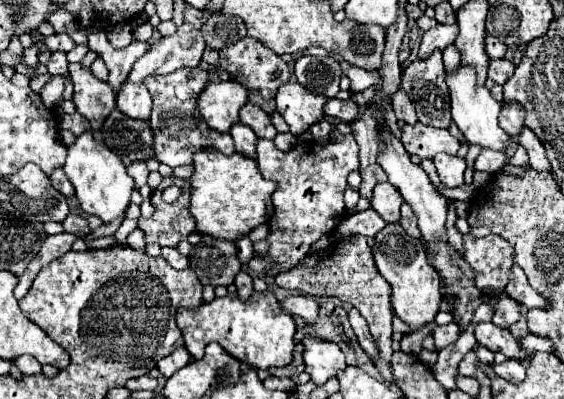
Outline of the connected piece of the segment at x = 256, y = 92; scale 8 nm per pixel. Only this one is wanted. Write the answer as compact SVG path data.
M243 37L235 45L219 51L217 65L223 71L227 71L231 75L231 79L235 79L237 83L243 83L249 89L251 103L257 103L263 111L267 111L267 115L275 113L275 93L277 93L279 85L289 81L289 67L277 53L273 53L271 49L267 49L261 41L255 41L253 37Z

